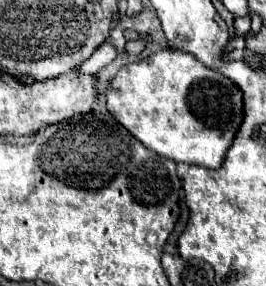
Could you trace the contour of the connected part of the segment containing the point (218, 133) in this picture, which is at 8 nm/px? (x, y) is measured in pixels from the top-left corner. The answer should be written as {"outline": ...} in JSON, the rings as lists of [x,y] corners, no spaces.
{"outline":[[[159,50],[139,62],[125,64],[105,90],[105,106],[113,118],[125,126],[143,146],[157,154],[185,164],[197,164],[205,168],[219,168],[231,140],[243,120],[243,102],[239,88],[225,78],[203,66],[193,54],[179,50]]]}

